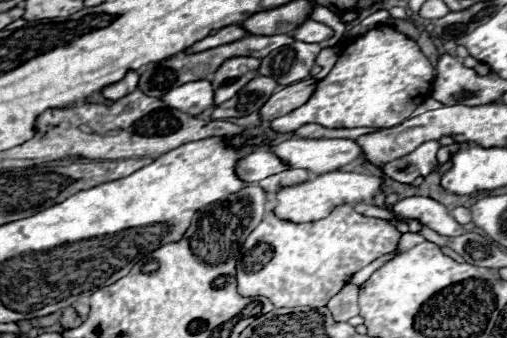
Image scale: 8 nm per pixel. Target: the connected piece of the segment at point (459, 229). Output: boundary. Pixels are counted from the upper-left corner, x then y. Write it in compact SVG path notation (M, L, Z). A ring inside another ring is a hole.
M425 196L403 198L393 206L393 212L403 218L419 220L423 226L429 226L431 230L443 236L459 236L465 232L465 228L447 212L447 208L433 198Z

